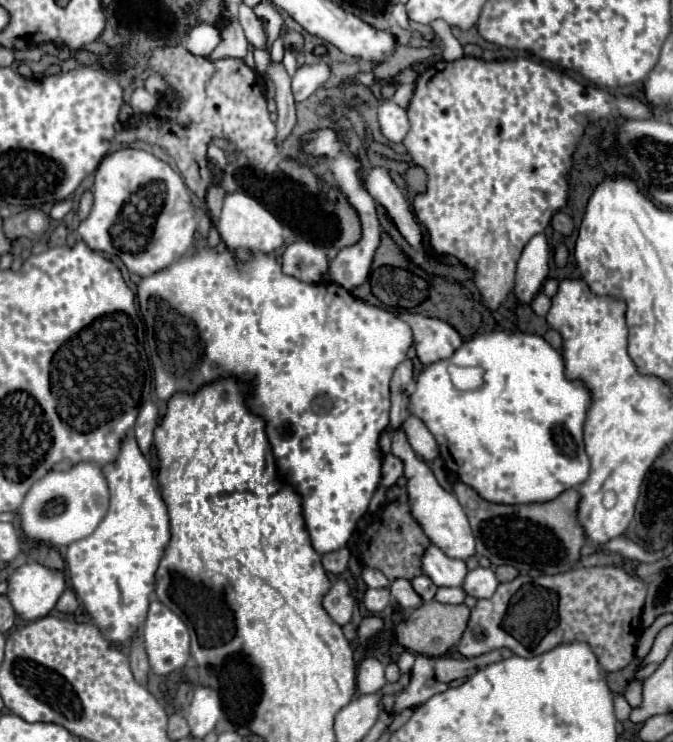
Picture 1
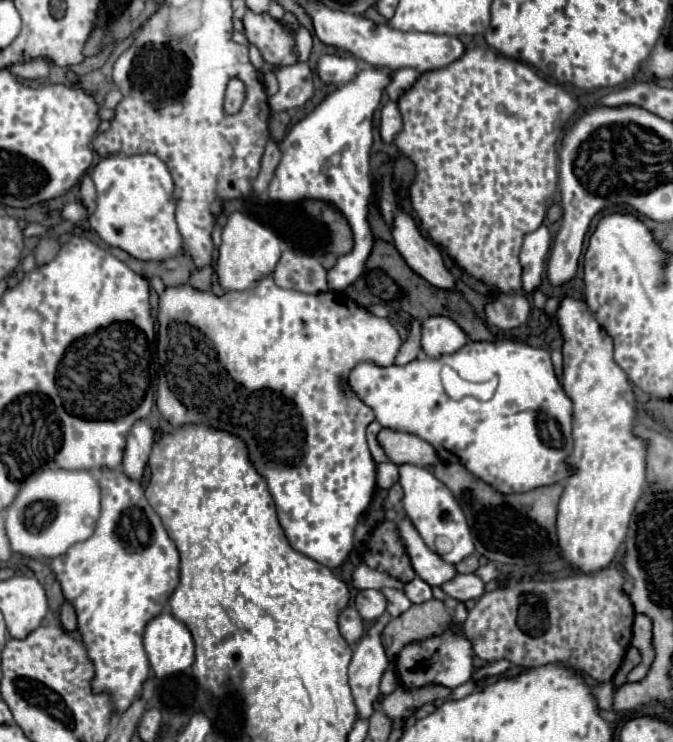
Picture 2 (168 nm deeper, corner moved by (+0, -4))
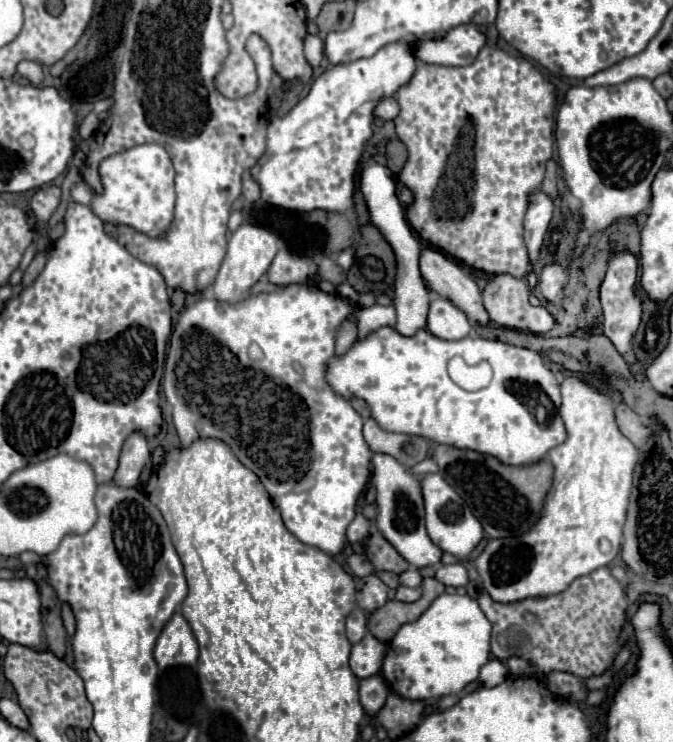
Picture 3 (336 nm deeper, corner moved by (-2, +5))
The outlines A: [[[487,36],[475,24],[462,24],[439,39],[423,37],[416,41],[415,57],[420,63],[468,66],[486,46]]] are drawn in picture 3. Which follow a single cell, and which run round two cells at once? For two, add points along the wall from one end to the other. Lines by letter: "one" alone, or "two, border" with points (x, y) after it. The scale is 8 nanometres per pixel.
A: one

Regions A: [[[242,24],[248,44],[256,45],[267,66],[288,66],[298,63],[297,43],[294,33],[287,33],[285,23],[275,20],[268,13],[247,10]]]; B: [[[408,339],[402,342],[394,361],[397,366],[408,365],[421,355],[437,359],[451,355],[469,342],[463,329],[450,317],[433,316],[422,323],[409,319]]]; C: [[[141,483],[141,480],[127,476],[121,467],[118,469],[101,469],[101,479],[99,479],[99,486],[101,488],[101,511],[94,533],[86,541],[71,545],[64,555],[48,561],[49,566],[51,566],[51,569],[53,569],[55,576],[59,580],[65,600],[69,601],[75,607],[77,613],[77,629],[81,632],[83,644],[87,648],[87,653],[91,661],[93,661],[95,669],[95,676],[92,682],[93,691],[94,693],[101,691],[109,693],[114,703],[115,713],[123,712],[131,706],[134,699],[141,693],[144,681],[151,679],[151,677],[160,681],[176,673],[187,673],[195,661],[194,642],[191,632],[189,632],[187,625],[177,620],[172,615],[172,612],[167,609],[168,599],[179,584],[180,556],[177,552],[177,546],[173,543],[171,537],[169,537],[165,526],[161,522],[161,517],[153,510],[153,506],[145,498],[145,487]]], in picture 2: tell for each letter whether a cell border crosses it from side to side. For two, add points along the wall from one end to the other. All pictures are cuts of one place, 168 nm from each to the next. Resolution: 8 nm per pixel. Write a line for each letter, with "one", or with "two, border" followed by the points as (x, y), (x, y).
A: one
B: two, border (421, 323), (419, 341), (422, 354)
C: two, border (166, 609), (157, 614), (143, 629), (142, 642), (152, 676)

